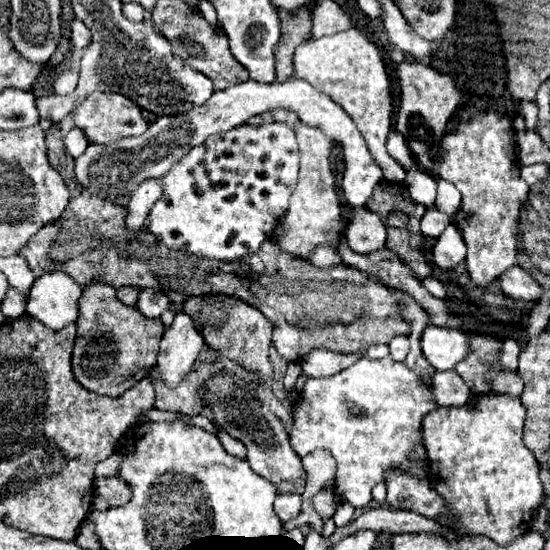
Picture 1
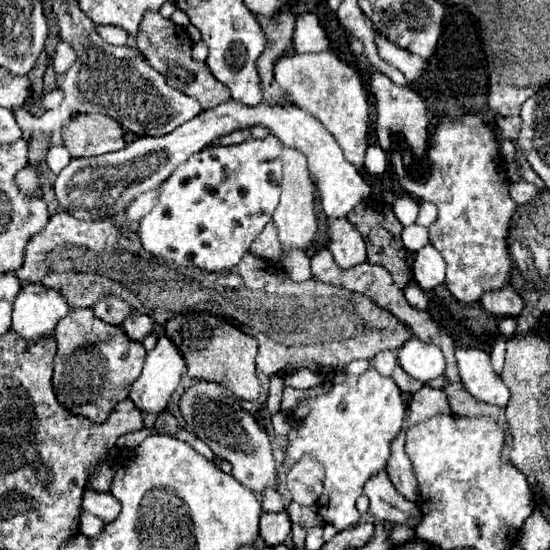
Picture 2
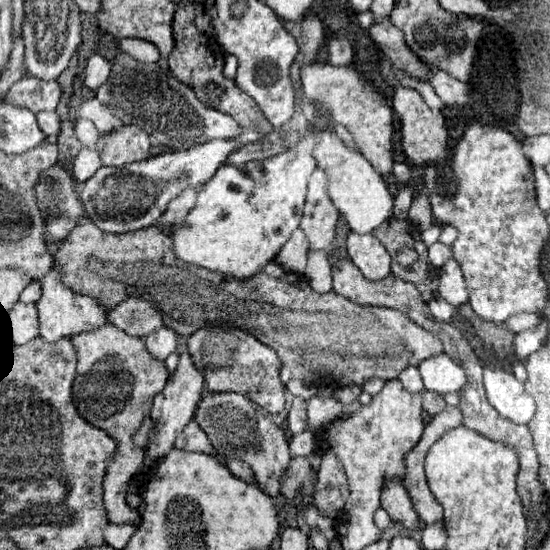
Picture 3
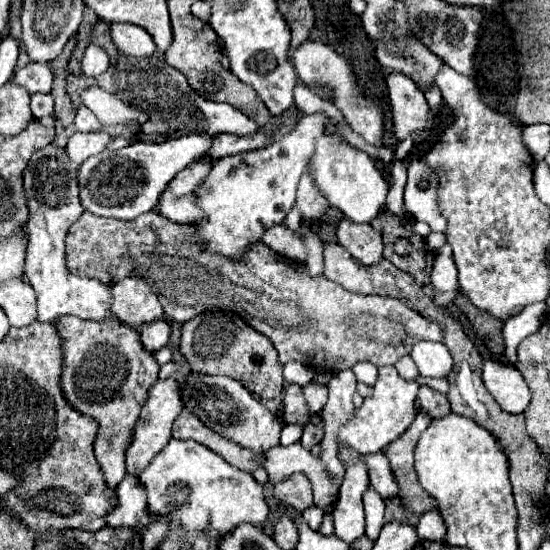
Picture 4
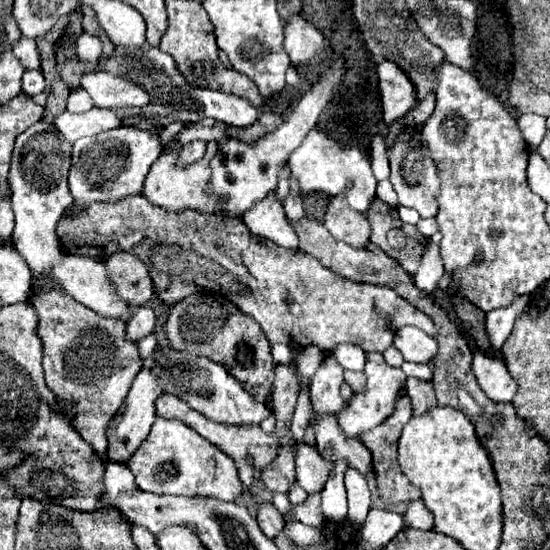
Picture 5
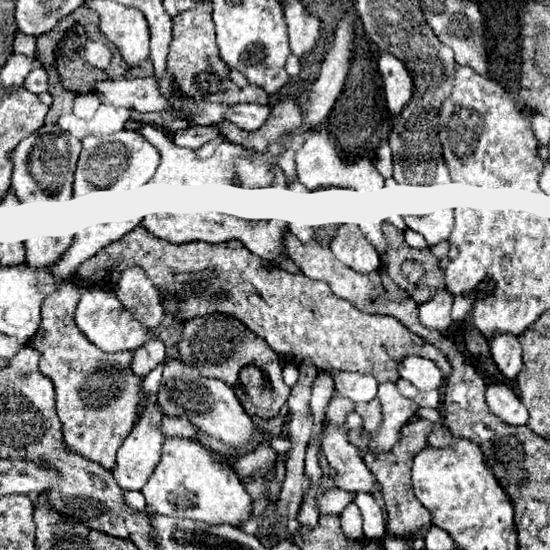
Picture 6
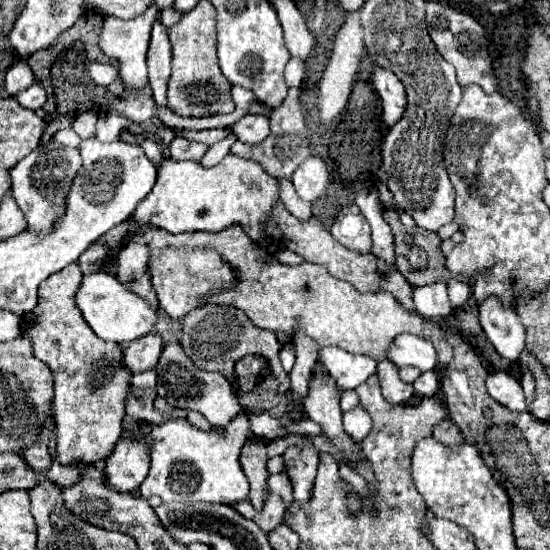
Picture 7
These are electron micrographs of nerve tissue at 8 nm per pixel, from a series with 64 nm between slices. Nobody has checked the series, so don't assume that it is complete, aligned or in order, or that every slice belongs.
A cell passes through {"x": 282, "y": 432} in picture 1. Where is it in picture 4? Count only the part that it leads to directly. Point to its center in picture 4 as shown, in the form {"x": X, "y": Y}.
{"x": 225, "y": 406}

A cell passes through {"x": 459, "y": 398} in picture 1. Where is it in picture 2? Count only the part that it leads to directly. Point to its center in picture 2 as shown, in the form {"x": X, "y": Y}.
{"x": 428, "y": 402}

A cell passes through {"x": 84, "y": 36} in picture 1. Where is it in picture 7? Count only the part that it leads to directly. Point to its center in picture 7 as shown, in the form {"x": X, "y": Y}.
{"x": 103, "y": 74}

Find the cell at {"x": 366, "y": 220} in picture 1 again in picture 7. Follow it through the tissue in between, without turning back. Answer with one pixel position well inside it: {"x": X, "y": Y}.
{"x": 352, "y": 230}

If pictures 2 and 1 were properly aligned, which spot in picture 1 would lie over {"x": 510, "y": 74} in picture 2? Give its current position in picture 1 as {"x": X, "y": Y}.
{"x": 527, "y": 59}

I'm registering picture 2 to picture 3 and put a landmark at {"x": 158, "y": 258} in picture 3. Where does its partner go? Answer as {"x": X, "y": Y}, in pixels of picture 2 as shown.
{"x": 131, "y": 246}

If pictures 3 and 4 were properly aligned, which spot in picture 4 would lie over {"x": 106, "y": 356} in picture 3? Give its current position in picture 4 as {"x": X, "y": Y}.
{"x": 102, "y": 342}

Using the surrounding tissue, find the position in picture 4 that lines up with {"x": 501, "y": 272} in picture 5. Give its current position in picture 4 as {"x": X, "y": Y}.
{"x": 511, "y": 282}

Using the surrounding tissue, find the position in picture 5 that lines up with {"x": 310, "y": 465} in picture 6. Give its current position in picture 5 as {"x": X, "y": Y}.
{"x": 296, "y": 436}

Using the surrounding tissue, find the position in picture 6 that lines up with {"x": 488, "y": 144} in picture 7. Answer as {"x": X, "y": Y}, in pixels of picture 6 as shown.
{"x": 488, "y": 134}

